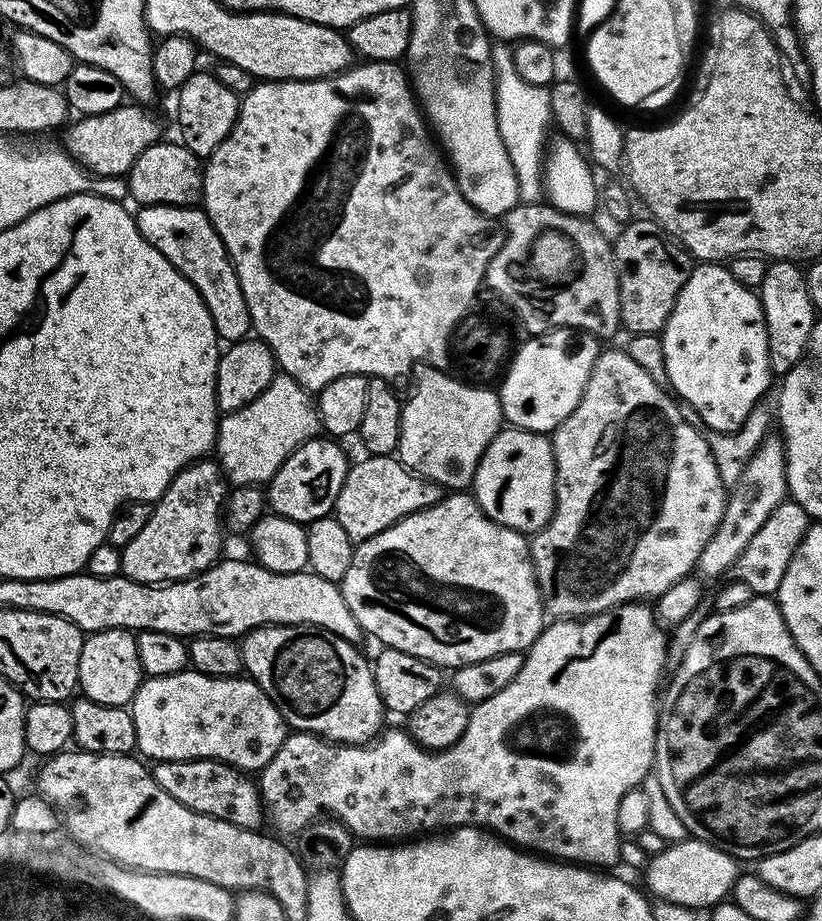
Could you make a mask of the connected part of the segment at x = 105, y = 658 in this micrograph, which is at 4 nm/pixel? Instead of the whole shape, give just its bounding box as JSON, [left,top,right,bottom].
[78,628,145,708]

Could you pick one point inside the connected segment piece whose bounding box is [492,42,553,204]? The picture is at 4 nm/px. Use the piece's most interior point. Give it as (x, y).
(523, 108)

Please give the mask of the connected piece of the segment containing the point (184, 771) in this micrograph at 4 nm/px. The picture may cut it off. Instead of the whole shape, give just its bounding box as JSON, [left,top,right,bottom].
[151,760,265,829]

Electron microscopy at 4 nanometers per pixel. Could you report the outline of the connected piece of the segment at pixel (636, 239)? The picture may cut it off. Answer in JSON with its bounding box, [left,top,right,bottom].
[612,218,694,336]

